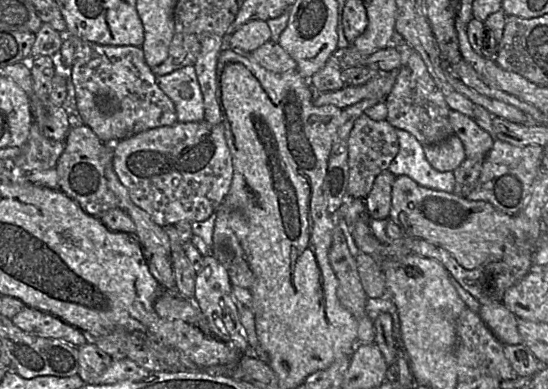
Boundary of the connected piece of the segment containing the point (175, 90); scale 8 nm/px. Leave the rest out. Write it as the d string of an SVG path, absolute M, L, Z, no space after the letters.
M193 66L156 76L156 82L174 103L178 122L199 122L204 119L204 99Z

